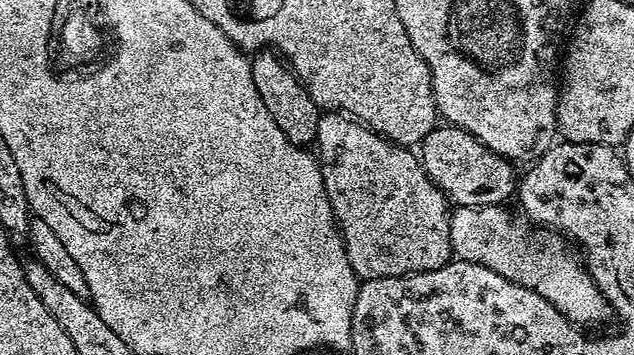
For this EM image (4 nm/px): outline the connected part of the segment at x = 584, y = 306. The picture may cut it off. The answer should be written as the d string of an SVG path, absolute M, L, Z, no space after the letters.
M504 204L456 208L450 215L453 257L463 260L465 264L486 266L502 274L502 278L534 290L577 326L613 319L611 303L605 301L599 286L588 275L581 257L576 257L555 231L533 230L523 219L515 220L506 209Z

